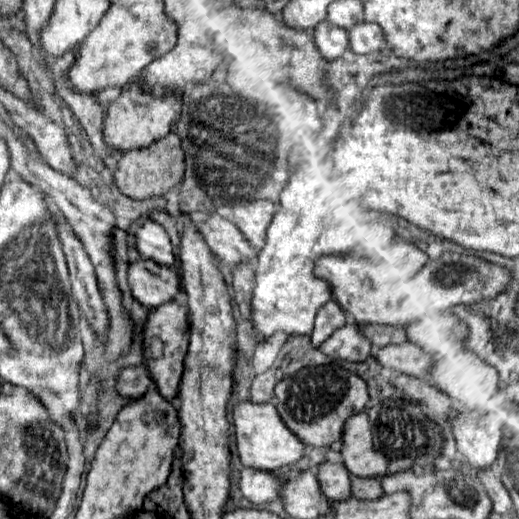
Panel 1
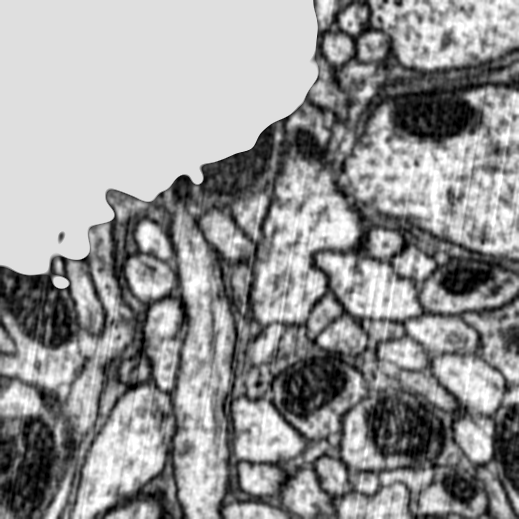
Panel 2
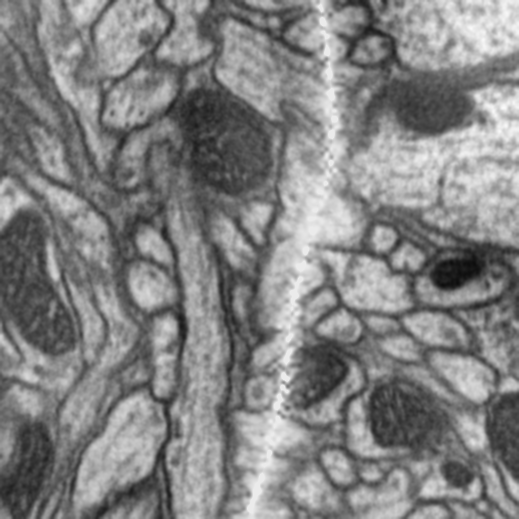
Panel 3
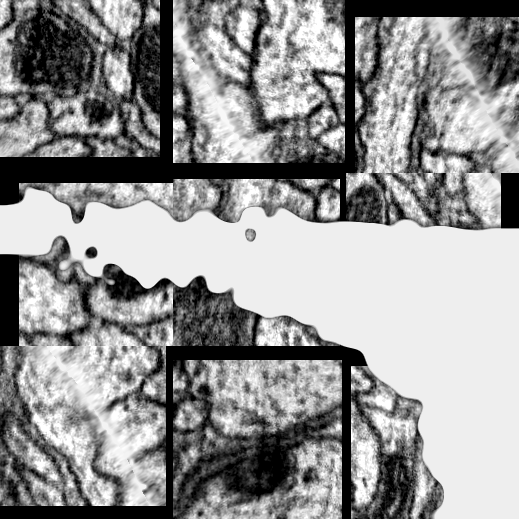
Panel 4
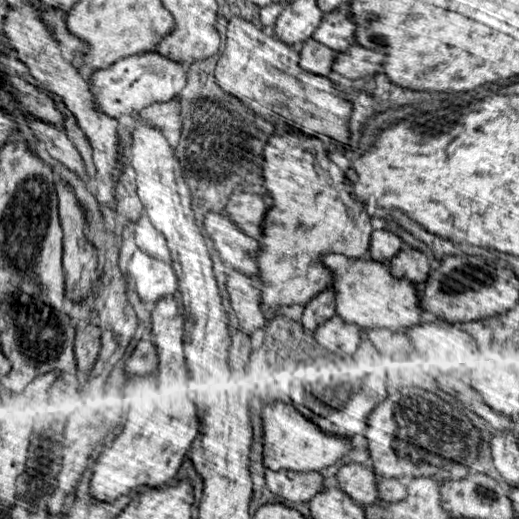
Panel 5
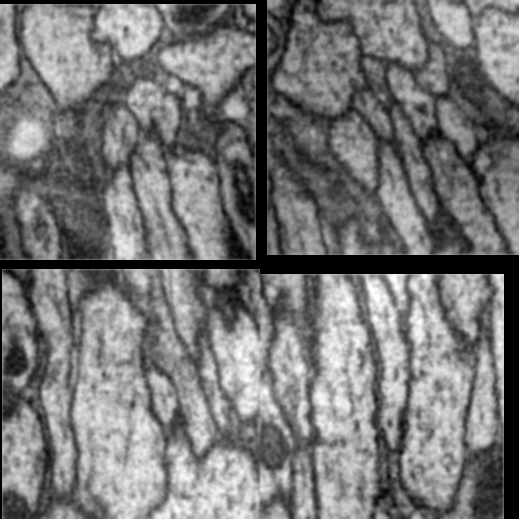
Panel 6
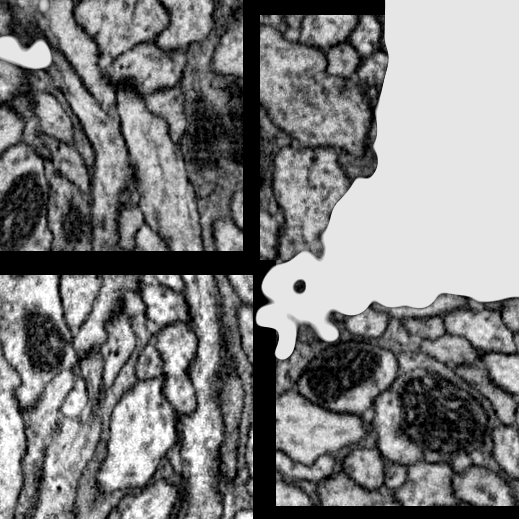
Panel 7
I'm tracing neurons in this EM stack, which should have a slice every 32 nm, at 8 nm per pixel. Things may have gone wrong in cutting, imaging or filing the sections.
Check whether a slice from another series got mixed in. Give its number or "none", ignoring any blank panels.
6

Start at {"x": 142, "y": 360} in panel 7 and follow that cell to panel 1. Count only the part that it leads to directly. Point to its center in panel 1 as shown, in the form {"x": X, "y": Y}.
{"x": 133, "y": 381}

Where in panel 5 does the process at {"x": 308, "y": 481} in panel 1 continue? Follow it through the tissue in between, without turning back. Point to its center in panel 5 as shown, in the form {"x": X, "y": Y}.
{"x": 334, "y": 511}

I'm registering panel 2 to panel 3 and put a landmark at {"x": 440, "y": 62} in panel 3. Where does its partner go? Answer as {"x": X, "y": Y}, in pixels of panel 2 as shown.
{"x": 436, "y": 64}

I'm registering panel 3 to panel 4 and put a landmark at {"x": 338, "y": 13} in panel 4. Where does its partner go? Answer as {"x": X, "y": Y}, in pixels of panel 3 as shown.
{"x": 341, "y": 187}

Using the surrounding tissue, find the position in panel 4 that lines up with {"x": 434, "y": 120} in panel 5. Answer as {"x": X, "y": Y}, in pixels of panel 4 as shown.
{"x": 261, "y": 471}

